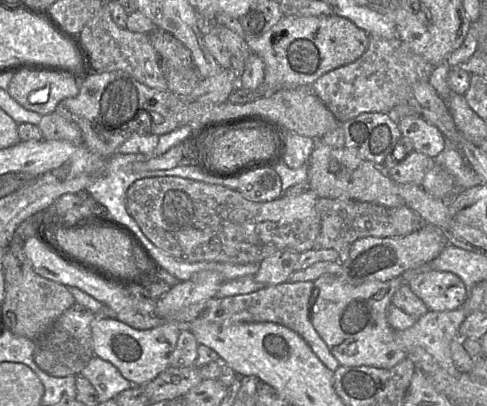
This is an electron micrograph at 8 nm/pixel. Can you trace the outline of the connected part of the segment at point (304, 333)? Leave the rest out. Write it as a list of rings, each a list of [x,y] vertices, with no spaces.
[[[290,282],[278,285],[265,286],[258,291],[245,295],[237,295],[226,298],[211,298],[189,307],[179,312],[179,324],[187,326],[190,322],[201,320],[220,325],[229,325],[233,323],[258,323],[272,322],[283,325],[299,334],[310,346],[315,355],[332,372],[339,367],[339,362],[332,355],[328,346],[317,333],[311,322],[311,312],[314,303],[313,291],[314,283]]]

